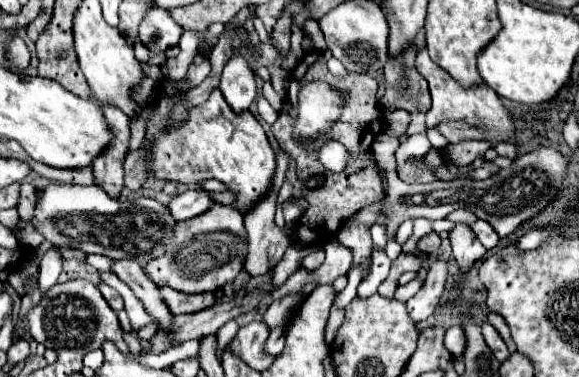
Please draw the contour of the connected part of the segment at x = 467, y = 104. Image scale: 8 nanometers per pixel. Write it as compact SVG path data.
M426 47L416 53L416 69L428 81L430 95L432 95L432 109L426 113L426 129L432 129L434 125L438 125L442 121L448 121L448 119L454 119L454 121L464 119L470 125L486 129L488 131L486 141L490 141L492 145L496 145L498 141L512 141L512 129L514 129L512 115L504 109L498 95L486 83L478 83L478 85L470 85L470 87L460 85L448 71L440 69L428 57Z

